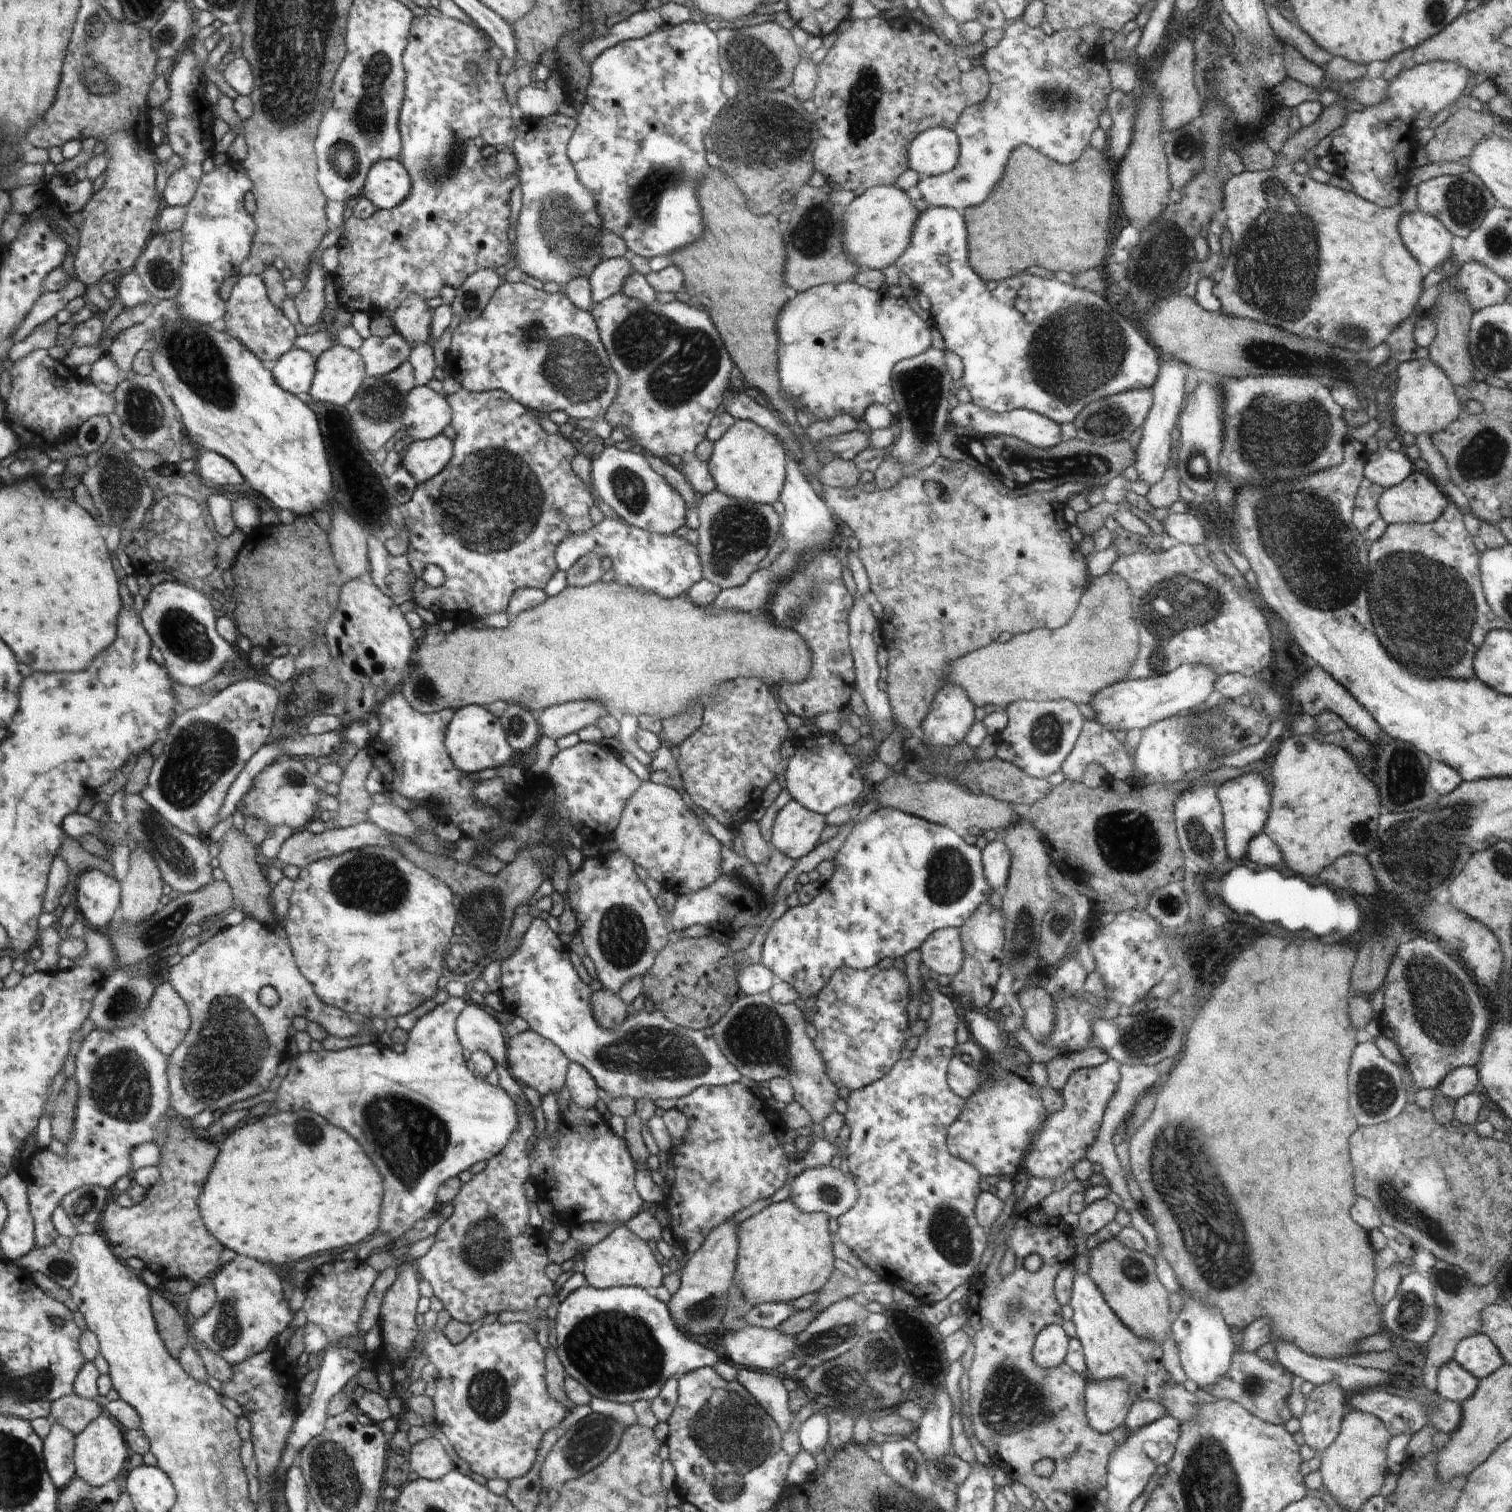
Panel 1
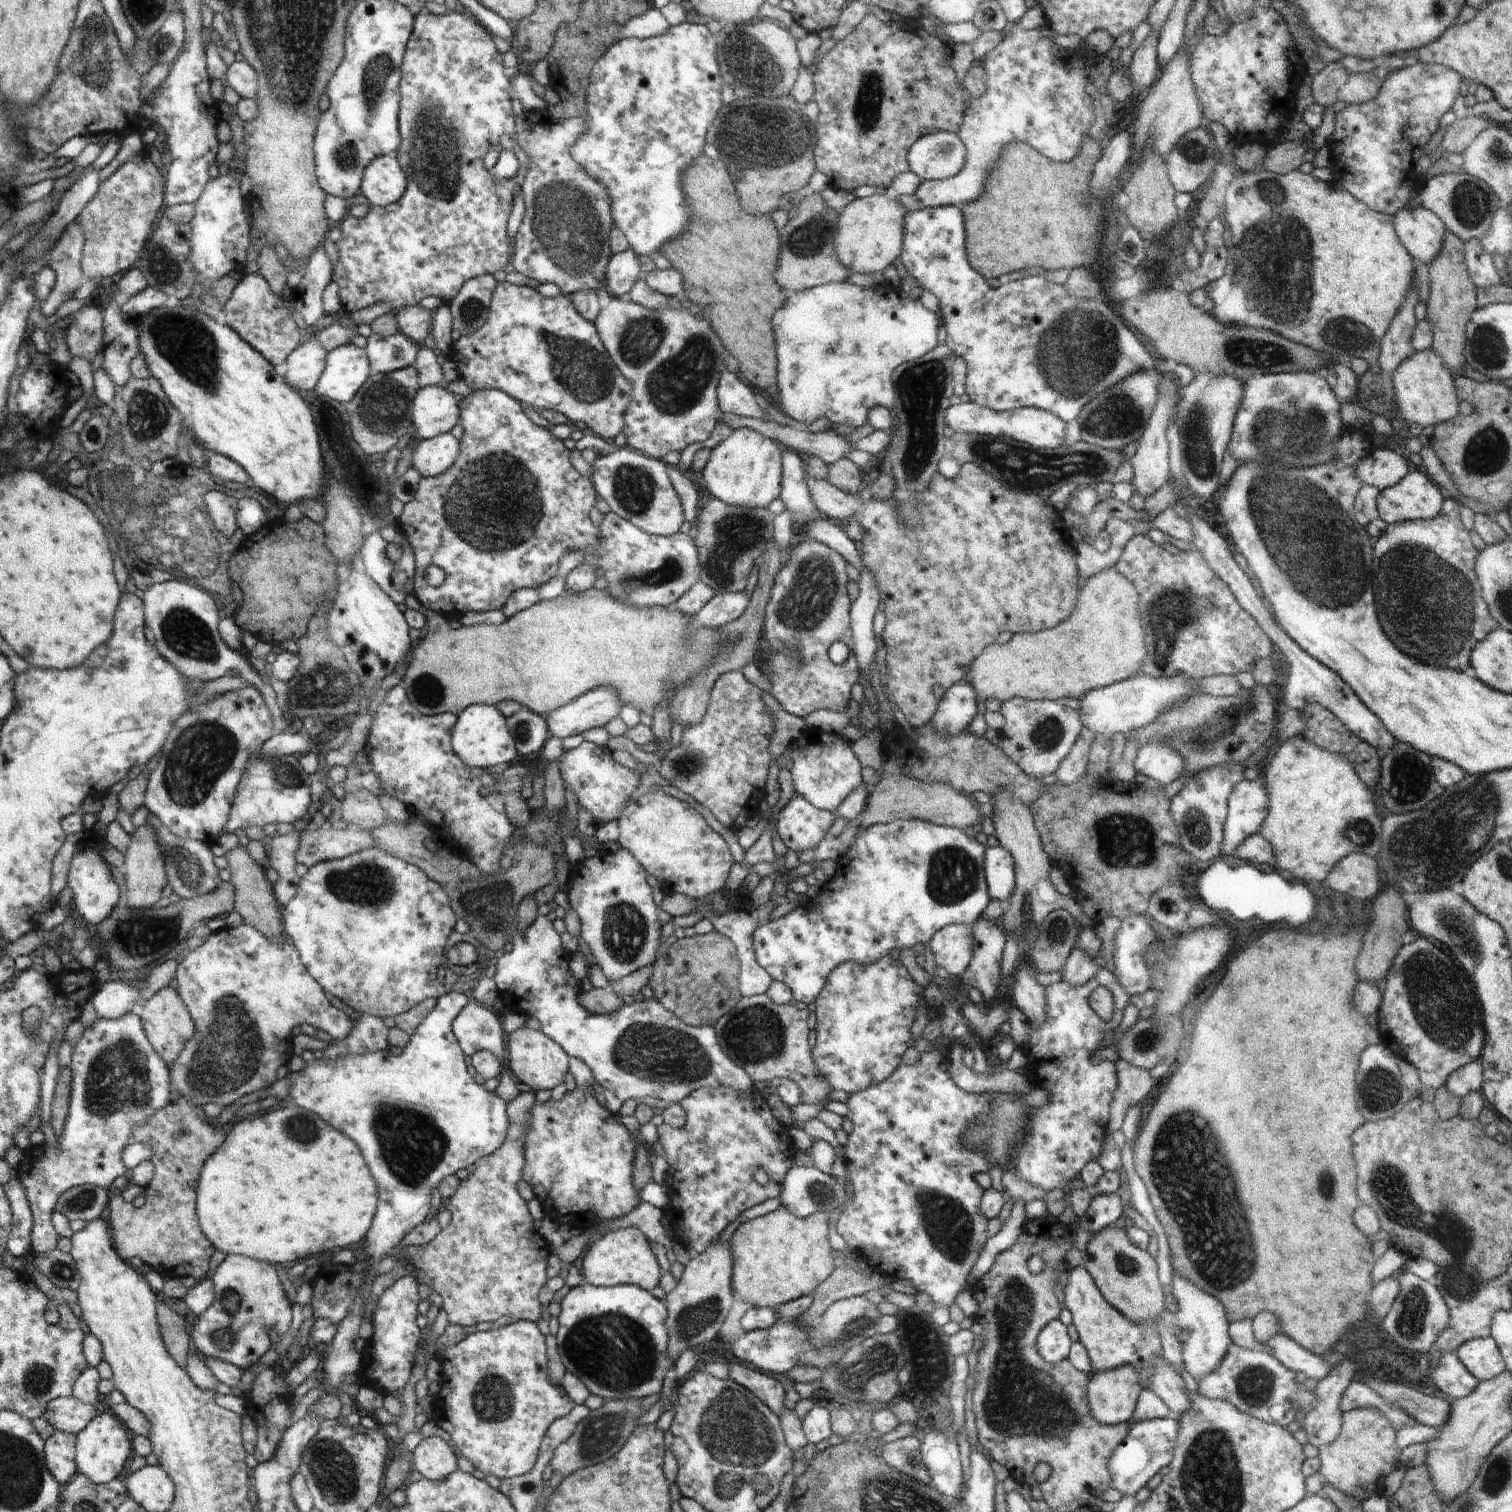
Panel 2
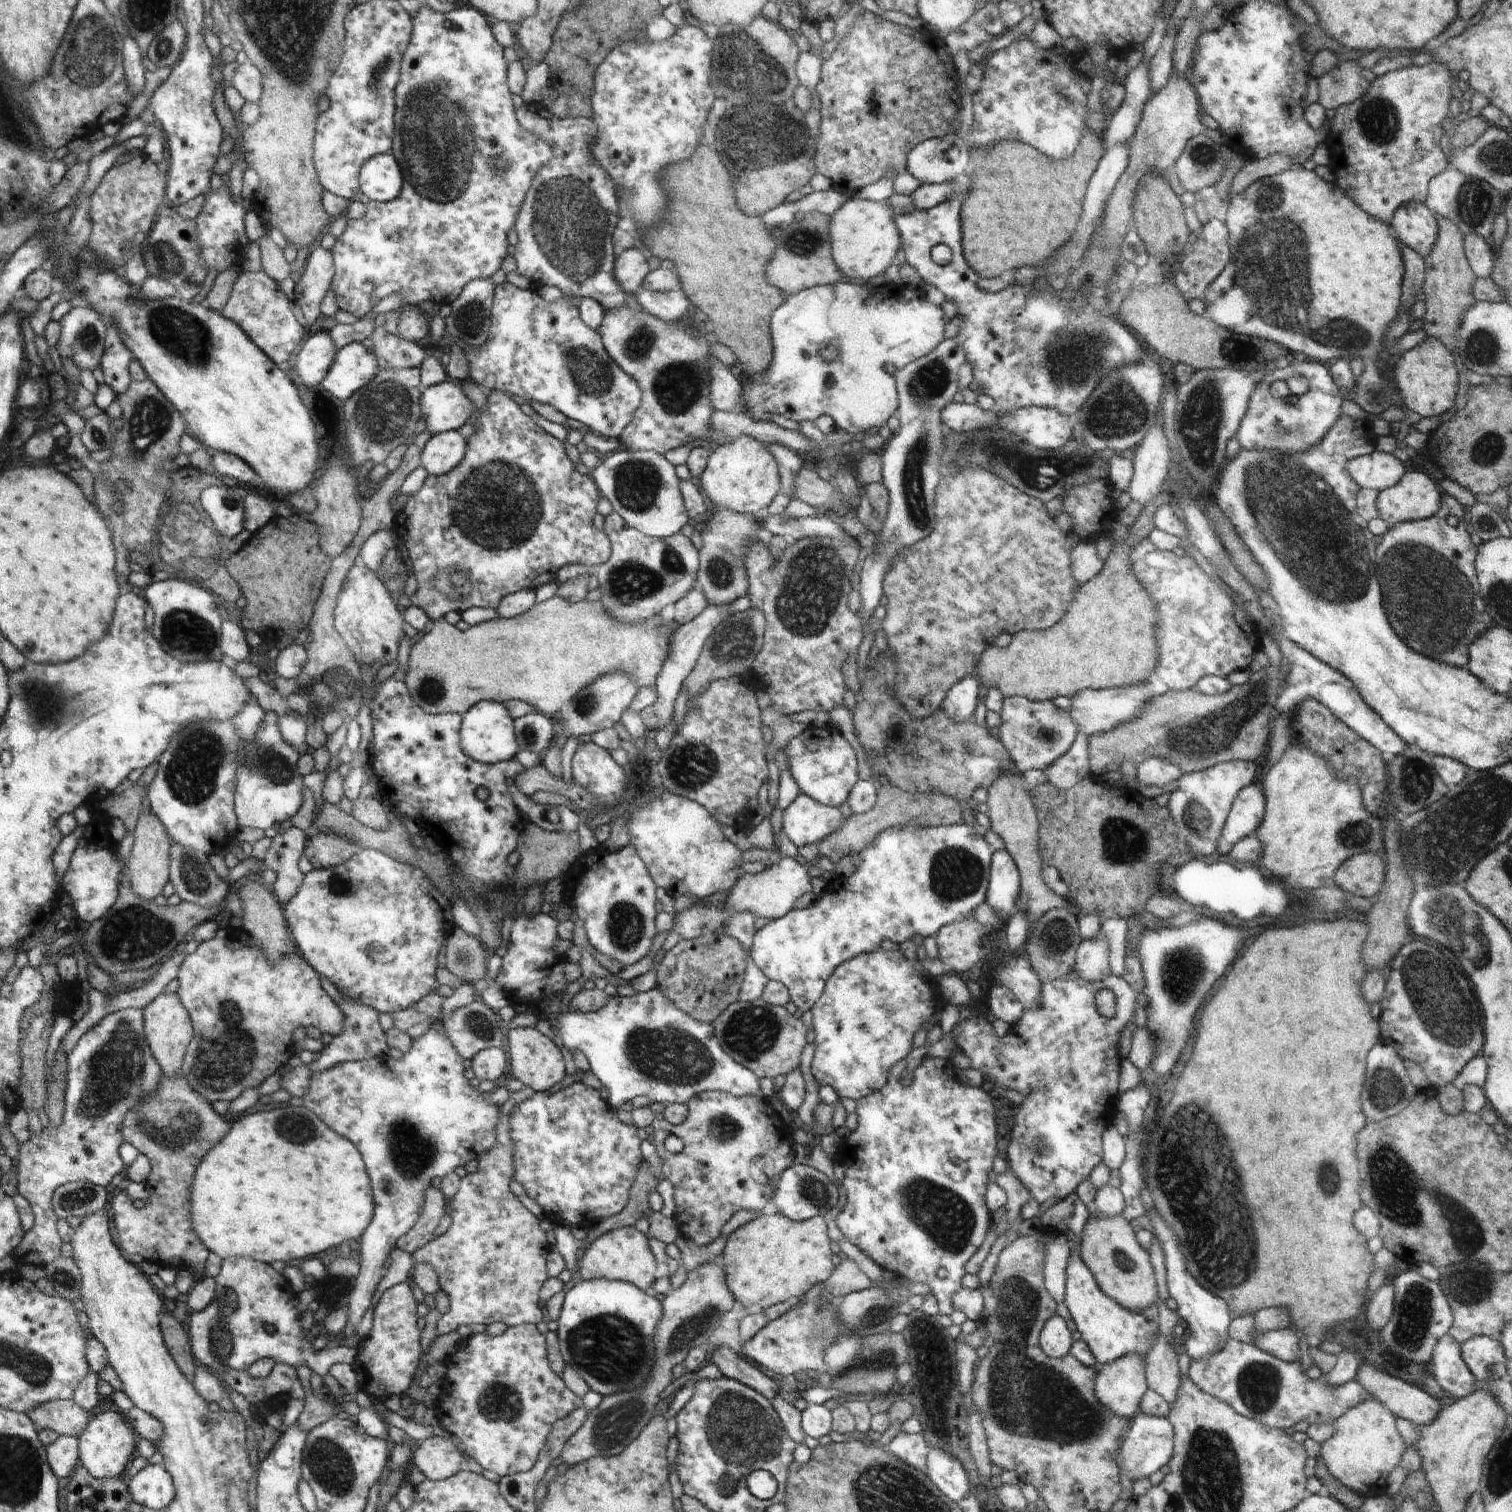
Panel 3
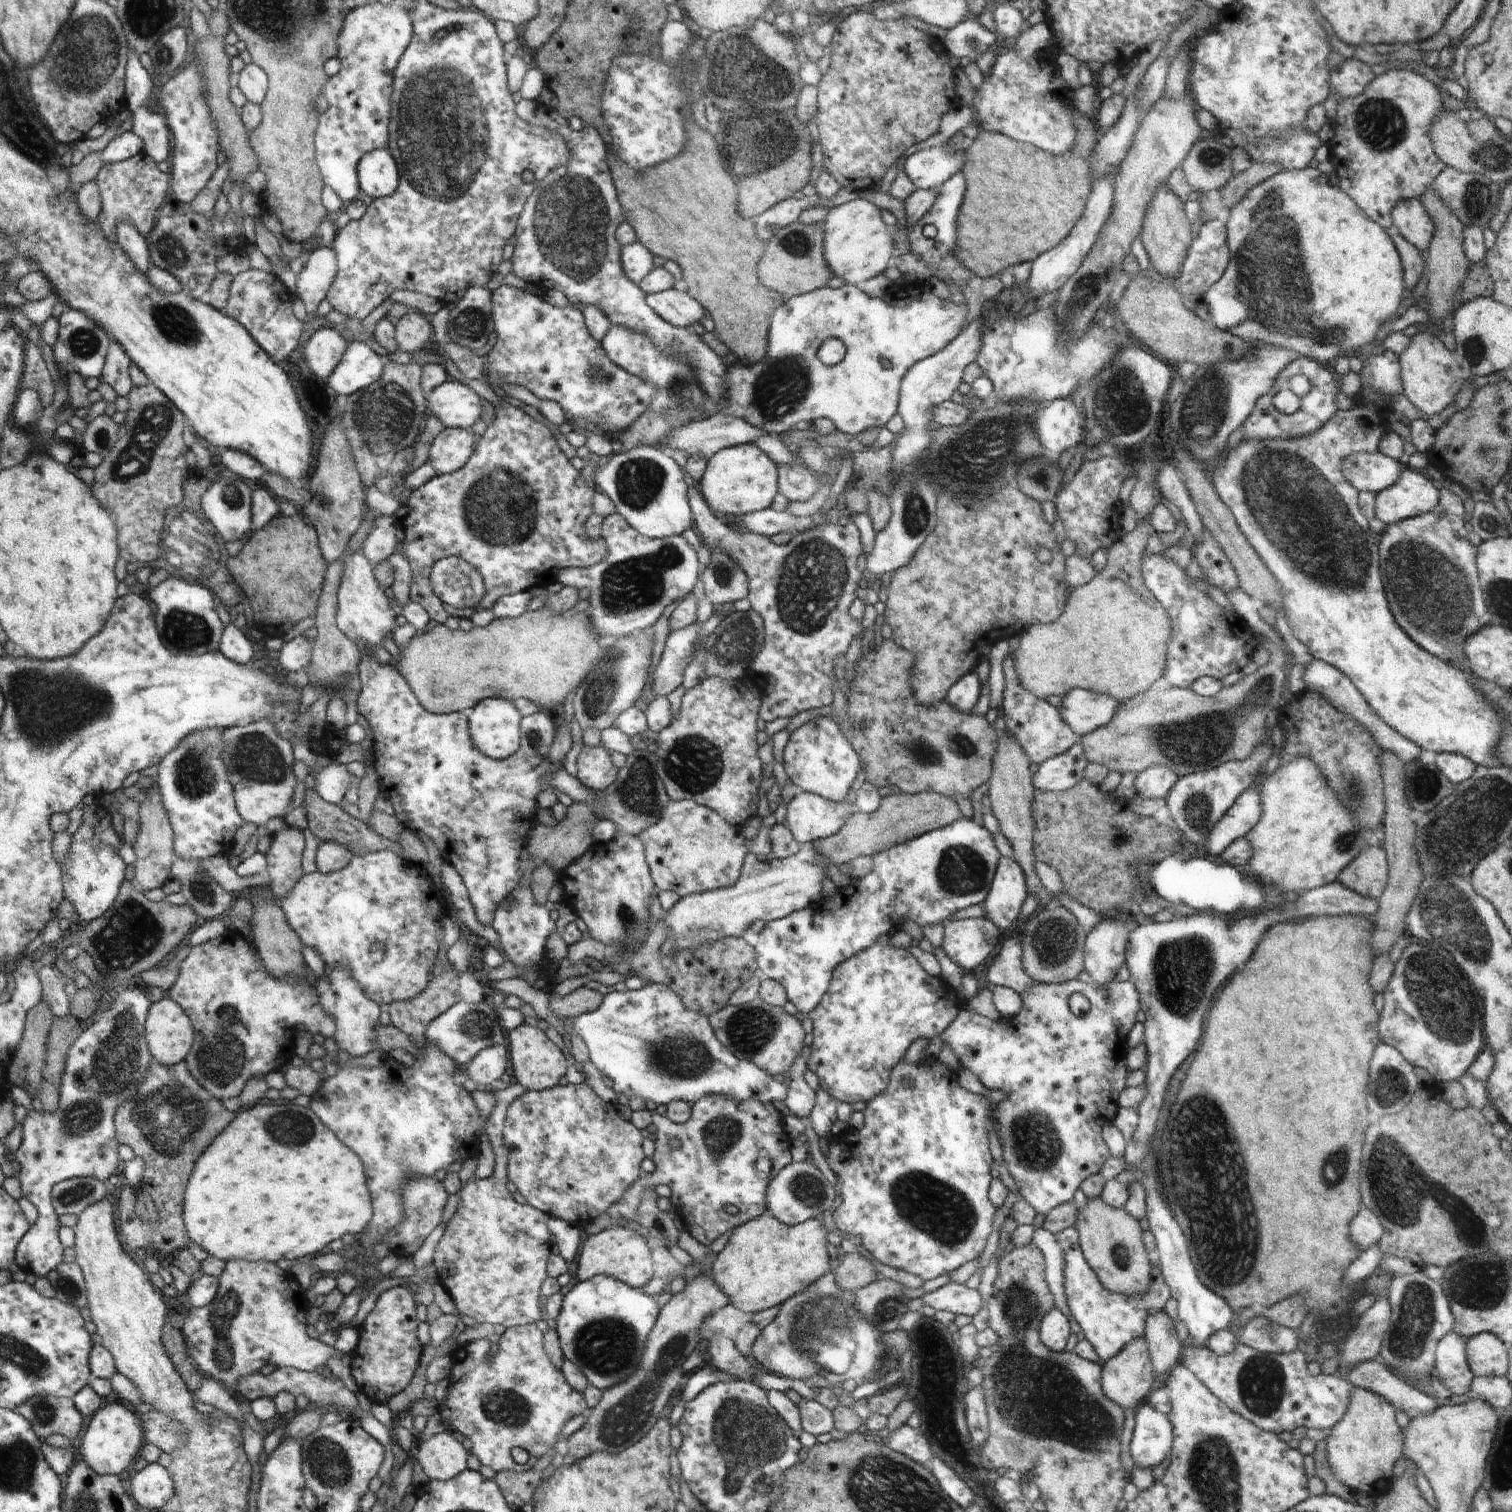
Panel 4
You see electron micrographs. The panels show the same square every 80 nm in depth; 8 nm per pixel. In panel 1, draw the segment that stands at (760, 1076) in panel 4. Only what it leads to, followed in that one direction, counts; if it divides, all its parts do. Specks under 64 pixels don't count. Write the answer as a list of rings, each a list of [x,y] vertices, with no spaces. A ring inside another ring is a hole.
[[[540,918],[534,919],[526,930],[518,950],[510,958],[500,959],[502,989],[499,994],[502,1006],[510,1014],[514,1013],[528,1022],[531,1031],[560,1047],[570,1058],[571,1063],[578,1062],[580,1066],[584,1066],[594,1078],[596,1085],[610,1098],[619,1101],[623,1097],[635,1100],[648,1098],[652,1101],[678,1099],[690,1094],[698,1086],[727,1086],[745,1082],[741,1072],[726,1059],[725,1054],[722,1054],[710,1027],[704,1030],[692,1030],[670,1022],[660,1010],[646,1012],[644,1009],[628,1015],[620,1026],[614,1026],[612,1030],[598,1026],[596,1016],[593,1015],[593,1007],[590,1006],[590,996],[592,996],[590,986],[576,976],[576,970],[570,964],[570,953],[558,940],[556,933],[550,930],[546,921]]]

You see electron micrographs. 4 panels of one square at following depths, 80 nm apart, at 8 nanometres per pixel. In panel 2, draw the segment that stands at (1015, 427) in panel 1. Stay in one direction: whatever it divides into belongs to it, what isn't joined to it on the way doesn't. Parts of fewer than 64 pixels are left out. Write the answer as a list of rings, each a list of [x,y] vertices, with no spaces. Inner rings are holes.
[[[975,402],[950,405],[945,412],[945,421],[958,432],[972,432],[992,436],[1010,436],[1019,443],[1026,443],[1035,449],[1053,449],[1064,444],[1066,423],[1051,412],[1032,407],[1022,407],[1011,411],[995,411]]]

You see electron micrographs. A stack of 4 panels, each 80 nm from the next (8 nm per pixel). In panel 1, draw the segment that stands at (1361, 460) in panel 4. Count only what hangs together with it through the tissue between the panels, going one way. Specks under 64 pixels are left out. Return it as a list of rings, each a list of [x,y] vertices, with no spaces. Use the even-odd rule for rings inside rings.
[[[1386,447],[1369,453],[1363,477],[1386,490],[1409,478],[1414,470],[1414,464],[1407,455]]]

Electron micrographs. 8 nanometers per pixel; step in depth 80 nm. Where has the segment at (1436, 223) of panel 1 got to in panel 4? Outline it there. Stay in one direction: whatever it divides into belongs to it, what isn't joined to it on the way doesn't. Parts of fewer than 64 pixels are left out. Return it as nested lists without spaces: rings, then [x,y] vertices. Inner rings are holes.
[[[1411,198],[1397,202],[1391,217],[1398,232],[1425,255],[1434,236],[1435,226],[1420,199]]]

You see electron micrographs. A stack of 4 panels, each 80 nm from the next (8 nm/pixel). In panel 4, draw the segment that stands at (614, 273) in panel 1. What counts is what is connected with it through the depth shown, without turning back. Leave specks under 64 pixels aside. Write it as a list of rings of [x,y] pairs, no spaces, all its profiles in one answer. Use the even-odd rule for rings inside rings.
[[[638,240],[621,247],[621,263],[625,275],[639,283],[654,268],[654,255]]]

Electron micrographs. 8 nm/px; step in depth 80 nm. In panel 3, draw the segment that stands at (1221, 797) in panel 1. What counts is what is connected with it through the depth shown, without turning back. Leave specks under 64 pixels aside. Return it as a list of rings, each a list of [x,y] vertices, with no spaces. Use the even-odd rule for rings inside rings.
[[[1252,782],[1240,790],[1232,803],[1216,843],[1216,856],[1229,854],[1235,842],[1250,835],[1254,836],[1264,815],[1263,788]]]

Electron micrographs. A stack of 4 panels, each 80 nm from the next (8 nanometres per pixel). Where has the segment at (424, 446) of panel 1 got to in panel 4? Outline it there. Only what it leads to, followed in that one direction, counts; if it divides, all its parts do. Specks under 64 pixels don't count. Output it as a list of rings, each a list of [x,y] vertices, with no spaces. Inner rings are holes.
[[[446,427],[433,438],[427,462],[440,475],[454,473],[469,461],[477,441],[467,429]]]

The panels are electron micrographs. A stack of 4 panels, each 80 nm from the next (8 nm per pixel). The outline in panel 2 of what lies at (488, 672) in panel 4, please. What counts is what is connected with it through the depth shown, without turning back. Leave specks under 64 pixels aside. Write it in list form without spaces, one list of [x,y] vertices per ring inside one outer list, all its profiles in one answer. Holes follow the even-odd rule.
[[[594,587],[579,595],[564,590],[556,598],[547,601],[539,600],[534,606],[513,614],[500,624],[480,623],[471,626],[463,625],[461,628],[452,629],[448,624],[447,617],[442,613],[434,612],[432,609],[425,611],[425,619],[427,622],[426,629],[419,636],[415,649],[411,653],[411,658],[407,662],[407,672],[402,681],[405,693],[412,700],[413,706],[421,711],[423,715],[437,715],[440,713],[459,715],[470,705],[478,703],[497,705],[505,700],[513,700],[519,702],[524,708],[544,717],[550,711],[555,711],[557,708],[576,700],[584,693],[588,693],[589,690],[605,686],[616,689],[624,703],[634,704],[640,712],[650,712],[658,708],[666,697],[670,697],[670,693],[675,694],[678,689],[681,689],[682,685],[689,685],[689,682],[693,681],[698,673],[705,672],[706,666],[709,666],[709,662],[713,660],[713,654],[719,651],[720,648],[715,646],[718,638],[717,629],[698,629],[694,627],[693,622],[696,621],[694,615],[686,615],[678,608],[669,610],[668,607],[637,607],[630,604],[630,602],[623,604],[612,595],[608,595],[606,589],[599,591]]]

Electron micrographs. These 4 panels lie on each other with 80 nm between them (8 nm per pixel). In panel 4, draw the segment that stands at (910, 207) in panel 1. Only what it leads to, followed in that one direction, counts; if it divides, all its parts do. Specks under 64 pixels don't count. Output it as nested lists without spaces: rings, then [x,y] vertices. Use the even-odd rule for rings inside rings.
[[[857,199],[843,205],[833,207],[829,210],[822,226],[825,231],[825,258],[832,268],[834,276],[843,278],[849,285],[860,284],[866,282],[870,278],[874,278],[874,274],[884,272],[892,250],[896,250],[892,238],[888,236],[888,230],[884,226],[884,221],[881,217],[881,208],[872,204],[866,199]]]

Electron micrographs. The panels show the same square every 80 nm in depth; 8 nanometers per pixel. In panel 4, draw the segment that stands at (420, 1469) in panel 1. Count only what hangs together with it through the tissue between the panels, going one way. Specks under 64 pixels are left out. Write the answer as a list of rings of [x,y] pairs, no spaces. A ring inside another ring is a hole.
[[[448,1430],[428,1440],[422,1437],[414,1453],[430,1479],[447,1481],[468,1468],[468,1450]]]

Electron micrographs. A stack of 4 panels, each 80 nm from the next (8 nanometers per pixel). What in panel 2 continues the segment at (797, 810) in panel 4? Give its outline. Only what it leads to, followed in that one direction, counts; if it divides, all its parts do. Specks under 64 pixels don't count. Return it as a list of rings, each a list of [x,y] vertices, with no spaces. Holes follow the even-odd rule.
[[[796,794],[776,814],[776,826],[782,842],[794,852],[815,848],[836,819],[833,811],[815,807]]]

